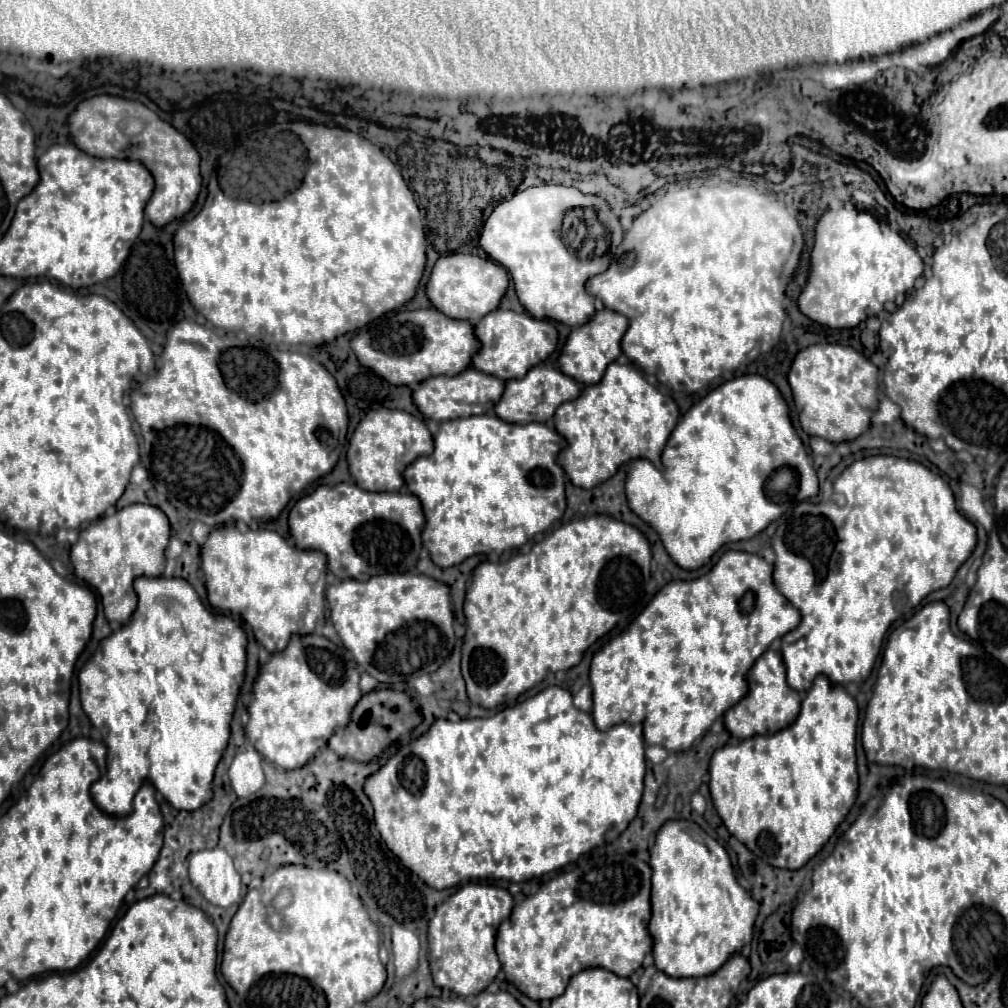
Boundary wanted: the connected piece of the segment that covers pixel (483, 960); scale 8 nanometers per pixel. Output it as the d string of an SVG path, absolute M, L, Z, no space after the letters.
M479 883L459 887L447 901L437 905L435 917L427 929L429 965L437 987L447 987L457 995L469 997L483 991L497 977L501 963L495 953L495 933L509 917L513 905L515 901L509 891Z

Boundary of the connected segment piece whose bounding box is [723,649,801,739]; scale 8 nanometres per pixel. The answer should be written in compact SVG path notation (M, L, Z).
M767 649L747 673L749 691L747 695L727 709L723 721L727 731L737 739L747 739L747 735L763 735L763 731L779 731L799 715L799 693L787 685L785 667L781 655L773 649Z

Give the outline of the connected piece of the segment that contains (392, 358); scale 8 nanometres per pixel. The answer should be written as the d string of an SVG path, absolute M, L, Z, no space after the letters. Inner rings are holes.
M435 307L429 309L403 309L379 317L377 321L361 327L353 339L351 349L359 363L391 385L415 387L421 381L437 375L459 375L471 365L471 355L475 355L475 333L469 321L449 319L439 315Z

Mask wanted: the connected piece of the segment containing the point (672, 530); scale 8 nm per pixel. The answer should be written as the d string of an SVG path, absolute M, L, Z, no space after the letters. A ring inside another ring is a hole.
M761 375L735 377L709 391L679 419L669 435L659 463L635 459L629 463L625 479L629 507L659 533L663 547L683 569L699 569L725 543L755 537L771 521L791 511L795 503L815 497L817 491L819 485L813 461L793 429L787 403L783 401L779 389ZM779 467L791 467L799 481L793 483L793 489L785 491L785 497L767 497L765 483Z

